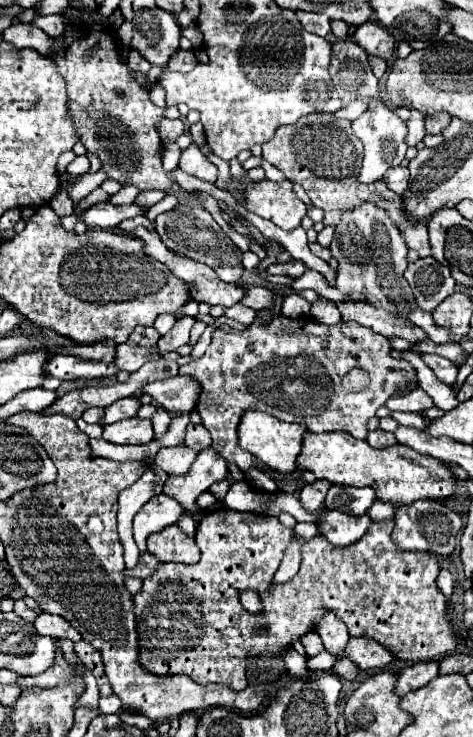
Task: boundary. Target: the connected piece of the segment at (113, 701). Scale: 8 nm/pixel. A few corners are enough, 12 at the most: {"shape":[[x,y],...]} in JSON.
{"shape":[[116,694],[100,698],[100,712],[118,714],[122,702]]}

